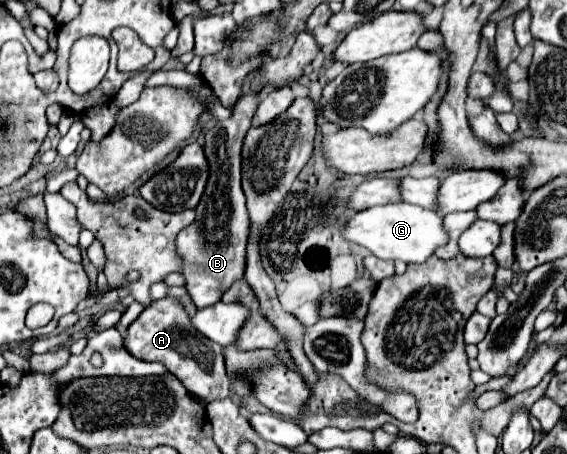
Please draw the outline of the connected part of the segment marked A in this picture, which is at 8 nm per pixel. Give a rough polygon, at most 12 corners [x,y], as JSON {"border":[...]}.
{"border":[[177,298],[155,300],[125,348],[201,402],[231,396],[223,348]]}

